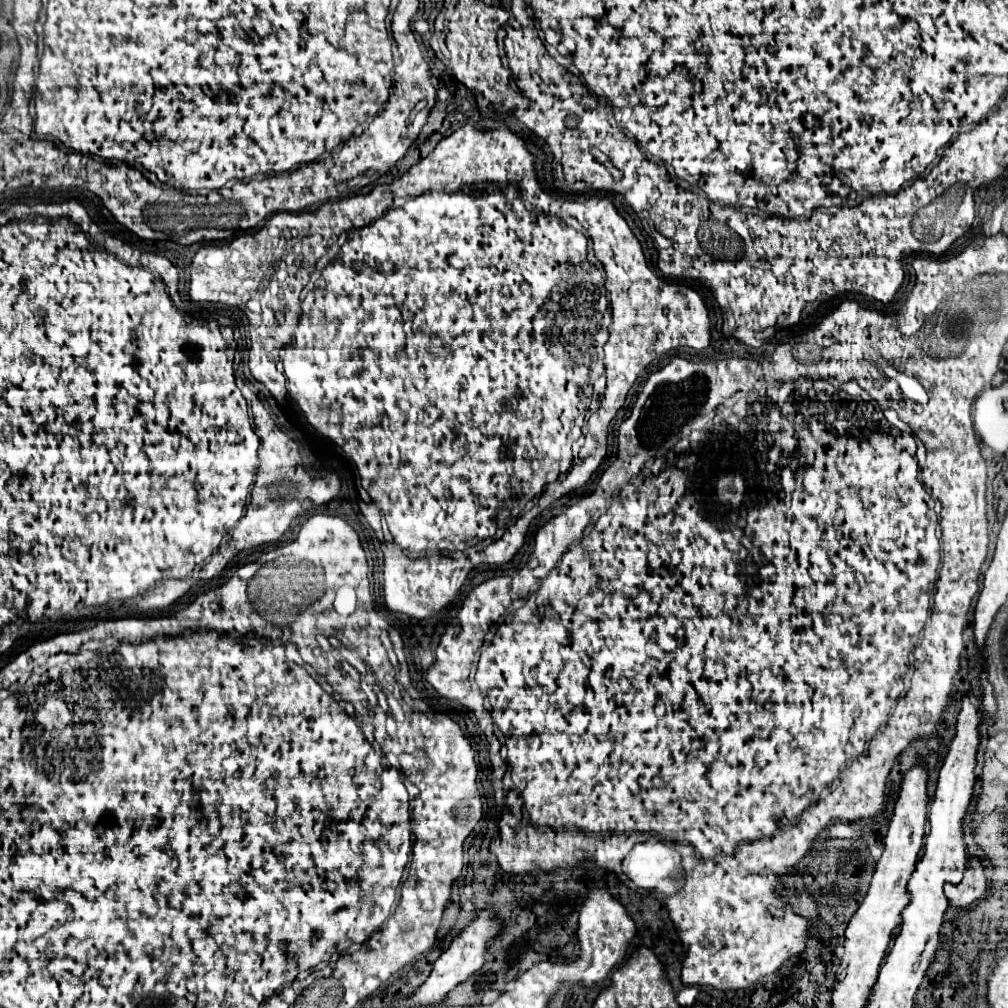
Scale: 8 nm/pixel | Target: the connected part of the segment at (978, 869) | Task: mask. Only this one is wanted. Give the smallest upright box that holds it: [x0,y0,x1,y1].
[946,859,986,907]

